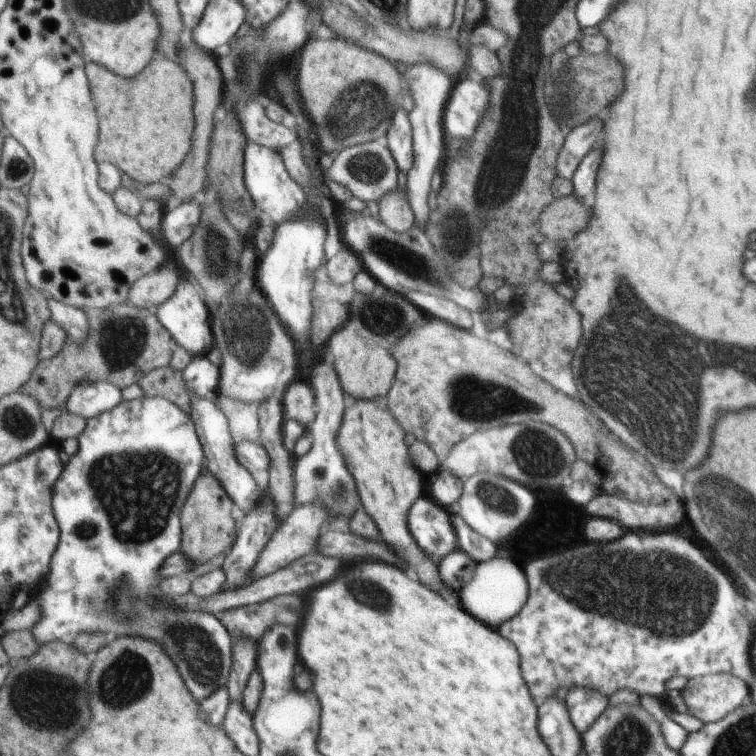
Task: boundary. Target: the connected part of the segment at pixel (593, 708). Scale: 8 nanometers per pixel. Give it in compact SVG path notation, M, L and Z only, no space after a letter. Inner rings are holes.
M573 688L566 696L566 710L570 722L580 736L590 728L596 718L606 710L607 698L598 690L590 688Z

